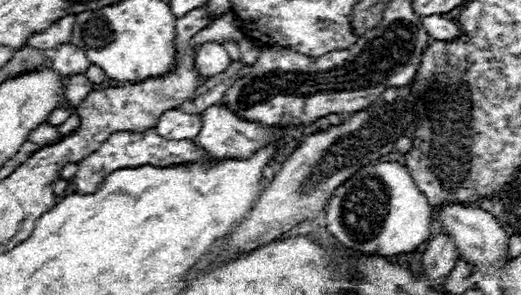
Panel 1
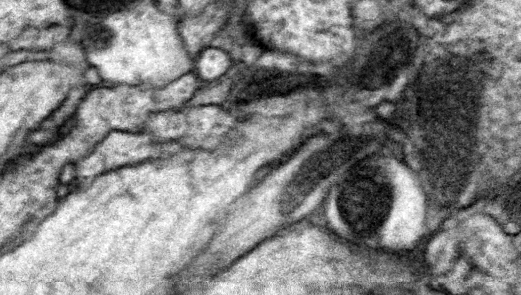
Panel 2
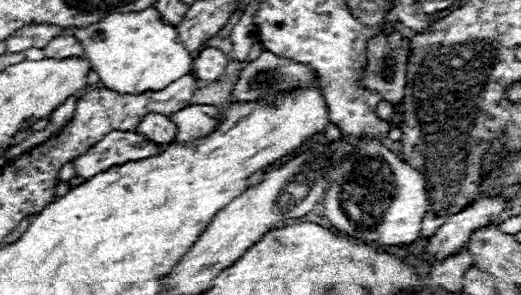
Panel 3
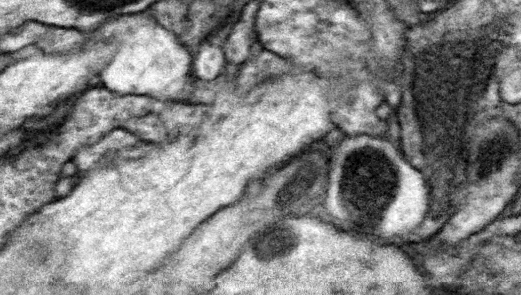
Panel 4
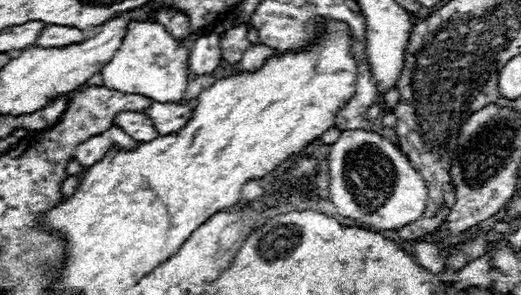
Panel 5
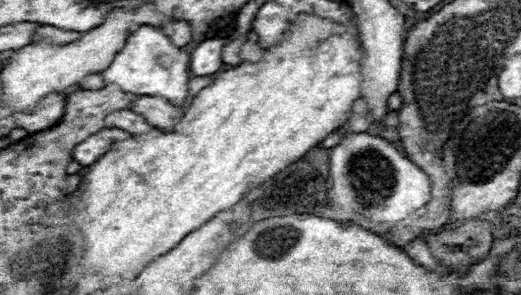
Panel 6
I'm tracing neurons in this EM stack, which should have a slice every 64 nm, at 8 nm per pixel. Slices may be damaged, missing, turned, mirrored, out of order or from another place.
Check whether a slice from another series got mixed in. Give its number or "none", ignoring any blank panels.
none

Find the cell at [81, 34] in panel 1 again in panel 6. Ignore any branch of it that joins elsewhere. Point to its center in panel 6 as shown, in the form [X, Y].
[150, 66]

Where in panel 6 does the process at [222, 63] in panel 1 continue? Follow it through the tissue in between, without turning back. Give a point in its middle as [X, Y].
[207, 60]

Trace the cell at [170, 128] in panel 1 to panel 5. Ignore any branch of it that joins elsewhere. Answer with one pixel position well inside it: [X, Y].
[139, 126]

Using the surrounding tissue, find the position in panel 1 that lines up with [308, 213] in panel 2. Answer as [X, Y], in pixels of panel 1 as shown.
[309, 216]

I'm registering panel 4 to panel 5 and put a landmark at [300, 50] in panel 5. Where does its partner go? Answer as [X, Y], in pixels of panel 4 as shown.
[299, 54]

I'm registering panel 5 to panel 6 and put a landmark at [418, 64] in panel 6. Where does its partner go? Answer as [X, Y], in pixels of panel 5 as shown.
[420, 60]

